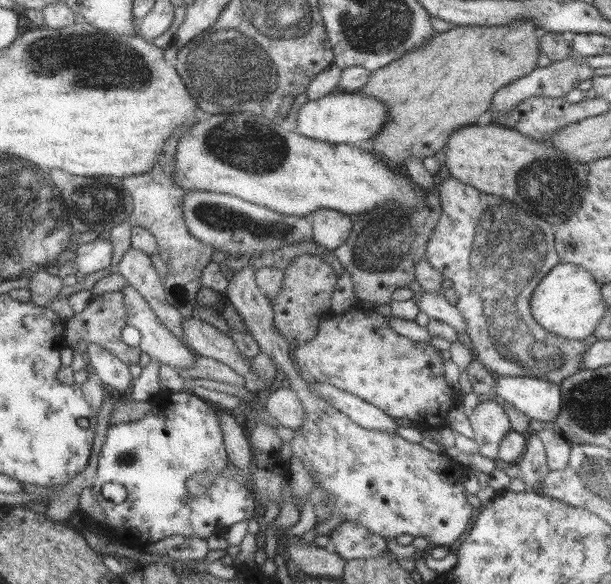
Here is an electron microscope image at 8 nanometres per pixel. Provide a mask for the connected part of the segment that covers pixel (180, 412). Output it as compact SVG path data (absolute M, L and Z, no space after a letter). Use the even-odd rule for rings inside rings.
M162 390L157 397L151 399L151 404L150 411L140 420L118 422L108 427L106 438L98 453L96 479L89 488L92 490L94 500L104 511L106 524L114 528L124 526L128 530L138 530L140 534L146 534L144 545L148 545L174 534L200 539L207 539L209 536L223 537L232 524L252 518L258 509L253 495L246 486L232 477L216 475L216 479L212 479L208 489L200 496L190 497L186 491L185 482L192 474L204 470L220 474L220 470L226 466L226 462L229 462L216 413L218 406L186 390L178 392ZM106 482L115 482L124 486L126 490L124 501L115 504L100 495L100 488Z

